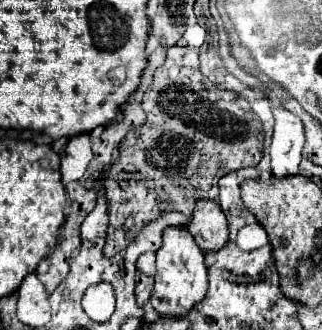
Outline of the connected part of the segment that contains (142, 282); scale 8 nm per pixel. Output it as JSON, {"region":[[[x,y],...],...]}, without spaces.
{"region":[[[142,273],[136,275],[136,301],[140,307],[144,307],[148,303],[150,293],[152,293],[152,285],[154,285],[152,277],[146,277]]]}

